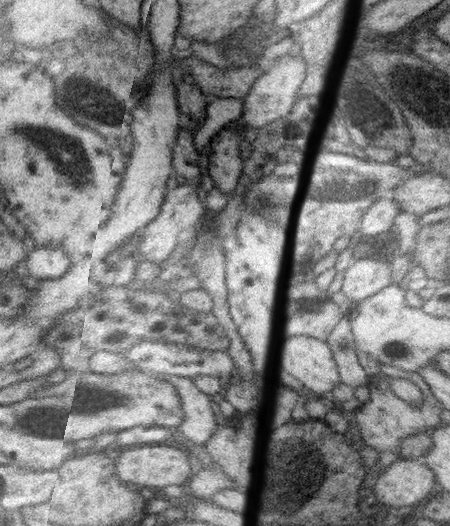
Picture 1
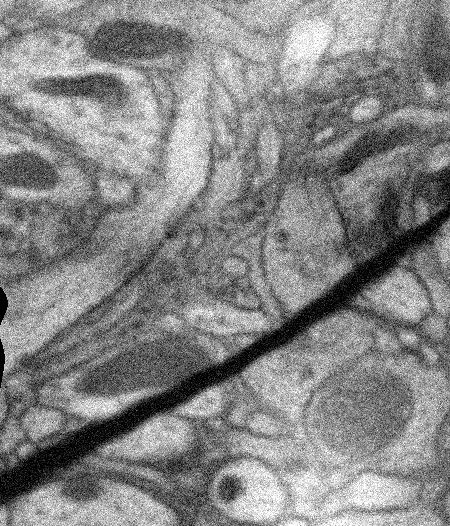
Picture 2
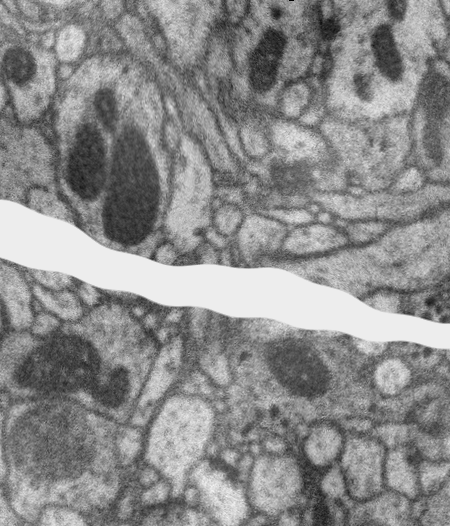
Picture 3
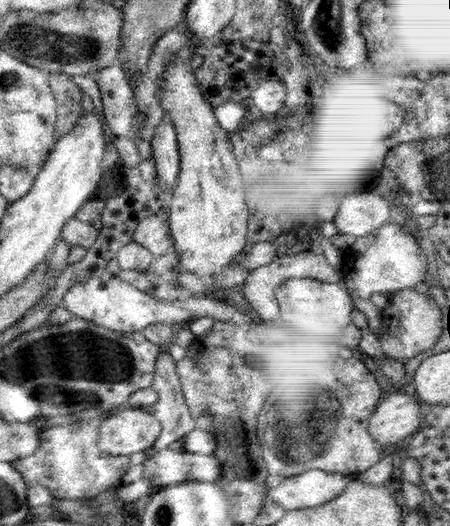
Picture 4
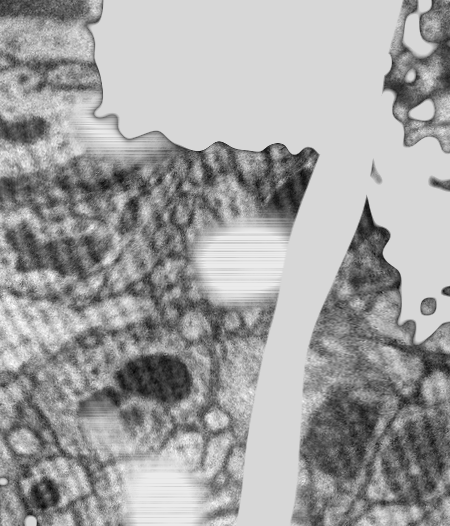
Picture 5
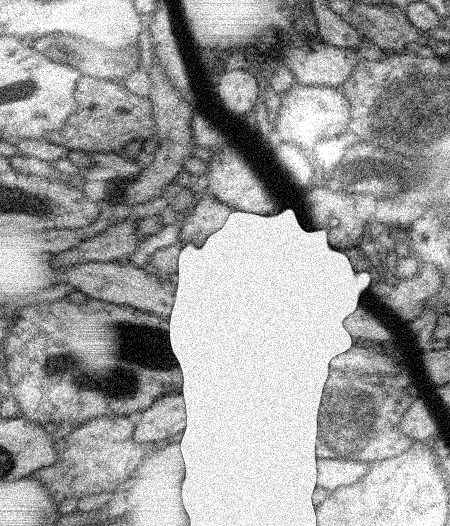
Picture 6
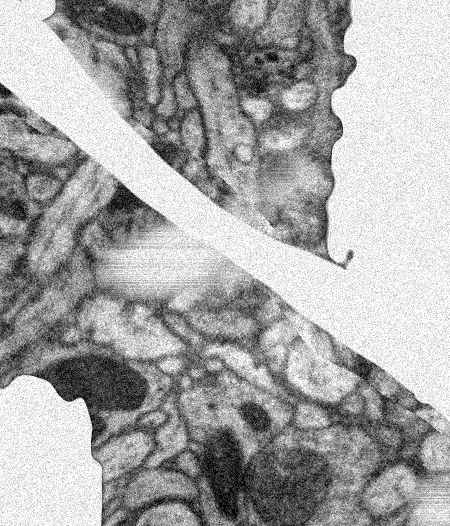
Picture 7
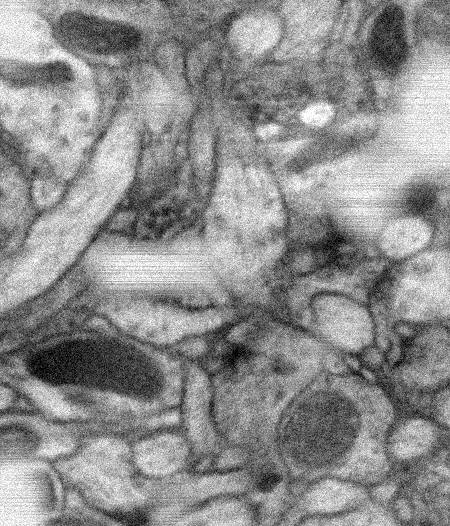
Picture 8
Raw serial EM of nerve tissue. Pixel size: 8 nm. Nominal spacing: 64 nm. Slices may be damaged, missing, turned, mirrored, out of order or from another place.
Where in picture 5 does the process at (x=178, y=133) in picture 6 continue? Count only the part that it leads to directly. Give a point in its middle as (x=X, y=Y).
(x=139, y=259)

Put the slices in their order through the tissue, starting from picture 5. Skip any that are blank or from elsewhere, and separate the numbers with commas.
5, 6, 3, 7, 4, 8, 2, 1

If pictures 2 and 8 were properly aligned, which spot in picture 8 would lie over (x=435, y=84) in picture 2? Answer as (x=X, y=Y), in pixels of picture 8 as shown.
(x=388, y=81)

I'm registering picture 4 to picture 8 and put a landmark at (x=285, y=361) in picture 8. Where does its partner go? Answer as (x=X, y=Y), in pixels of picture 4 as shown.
(x=254, y=356)

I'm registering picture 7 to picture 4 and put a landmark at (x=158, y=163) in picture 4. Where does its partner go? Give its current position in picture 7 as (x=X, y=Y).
(x=185, y=132)

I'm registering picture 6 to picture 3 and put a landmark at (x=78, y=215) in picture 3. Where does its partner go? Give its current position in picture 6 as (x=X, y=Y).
(x=163, y=393)

